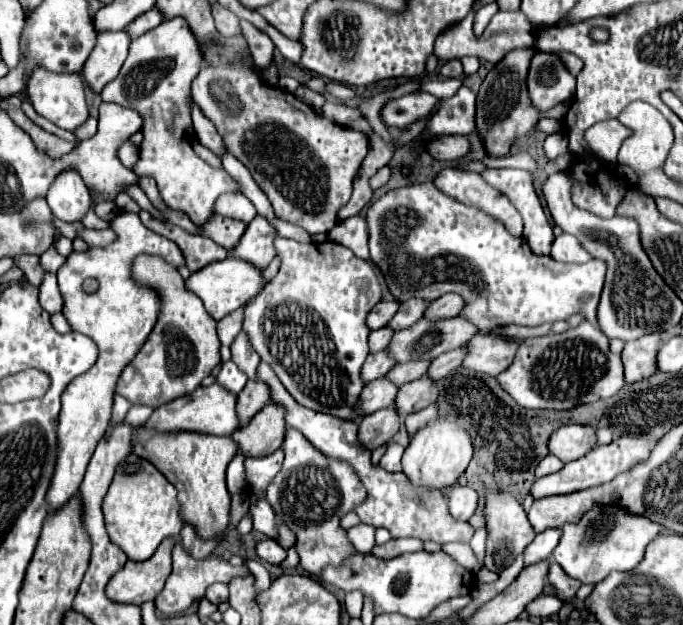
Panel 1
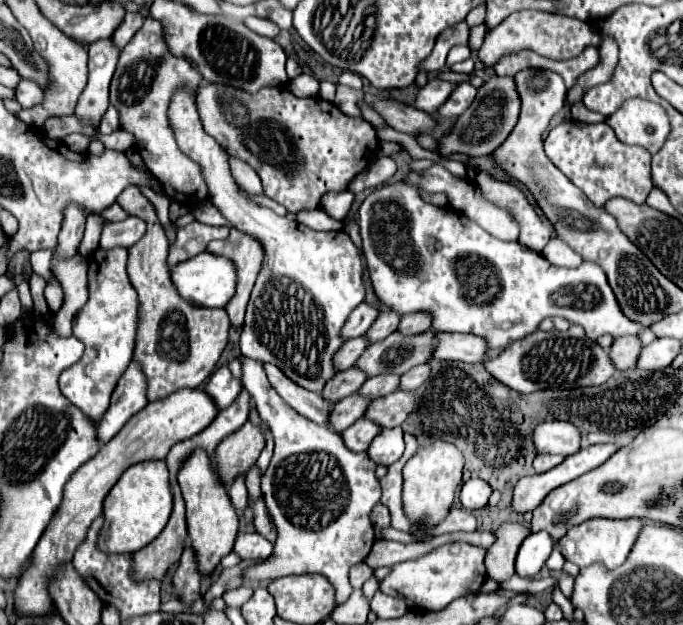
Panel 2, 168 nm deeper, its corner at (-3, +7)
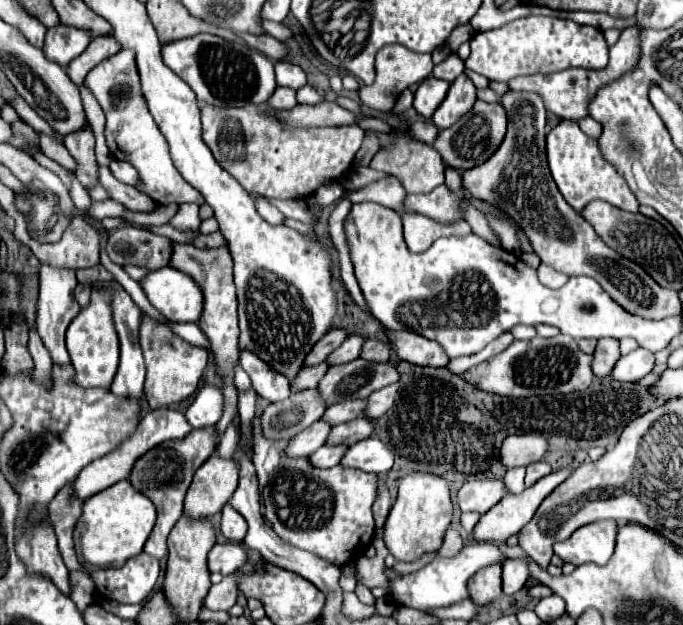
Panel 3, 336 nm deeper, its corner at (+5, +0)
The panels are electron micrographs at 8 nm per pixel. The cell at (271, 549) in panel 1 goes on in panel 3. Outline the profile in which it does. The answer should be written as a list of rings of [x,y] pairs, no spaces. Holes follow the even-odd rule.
[[[224,542],[216,544],[210,550],[210,572],[220,572],[222,576],[236,572],[248,562],[248,552],[240,542]]]

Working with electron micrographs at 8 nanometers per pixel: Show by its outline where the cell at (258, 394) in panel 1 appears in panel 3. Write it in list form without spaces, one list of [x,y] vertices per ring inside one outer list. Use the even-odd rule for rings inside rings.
[[[216,426],[198,428],[198,430],[192,430],[190,436],[186,436],[186,440],[170,440],[166,444],[160,444],[158,448],[152,448],[134,466],[134,472],[130,474],[132,486],[138,492],[142,492],[144,496],[148,496],[158,510],[156,526],[154,526],[148,542],[144,544],[146,554],[150,554],[158,560],[162,560],[168,554],[166,538],[168,538],[170,530],[174,528],[174,524],[178,522],[178,518],[182,516],[182,512],[184,512],[184,496],[186,496],[186,490],[192,482],[192,476],[196,474],[200,464],[206,462],[208,456],[212,456],[216,452],[218,440],[220,440],[220,434],[218,434]]]

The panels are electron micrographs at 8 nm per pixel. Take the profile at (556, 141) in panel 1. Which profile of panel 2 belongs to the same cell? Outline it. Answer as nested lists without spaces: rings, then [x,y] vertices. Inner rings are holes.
[[[564,121],[548,133],[544,149],[550,161],[598,207],[602,207],[612,197],[624,197],[642,205],[652,191],[652,155],[638,145],[624,145],[622,141],[618,141],[614,129],[610,129],[610,125],[606,123],[578,125],[574,121]]]

